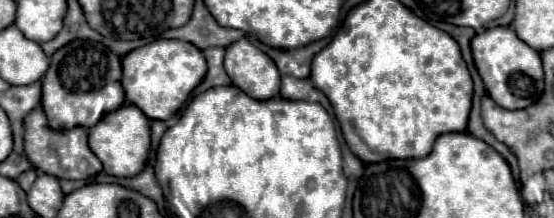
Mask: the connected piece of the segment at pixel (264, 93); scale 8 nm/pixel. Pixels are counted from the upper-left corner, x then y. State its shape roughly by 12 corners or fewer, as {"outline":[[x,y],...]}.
{"outline":[[246,38],[226,48],[224,68],[250,98],[280,92],[276,64]]}

